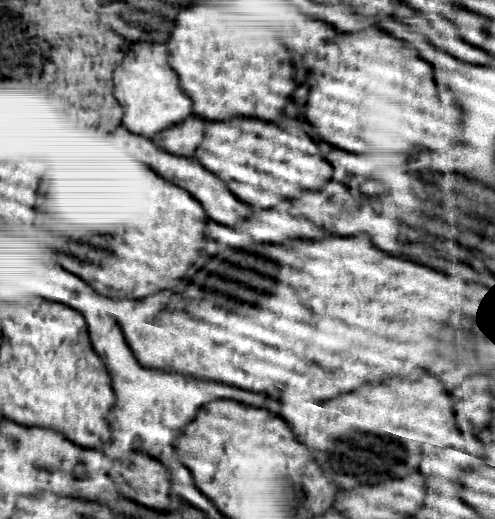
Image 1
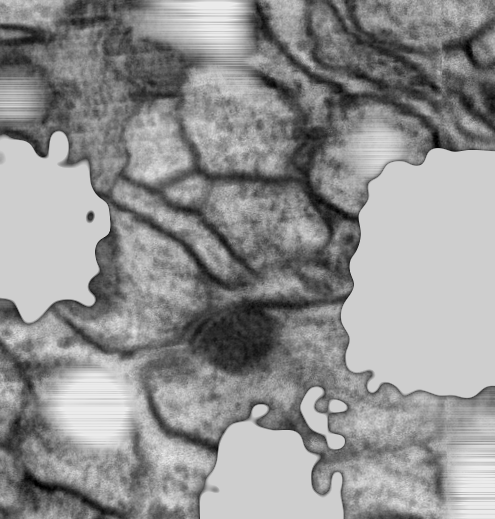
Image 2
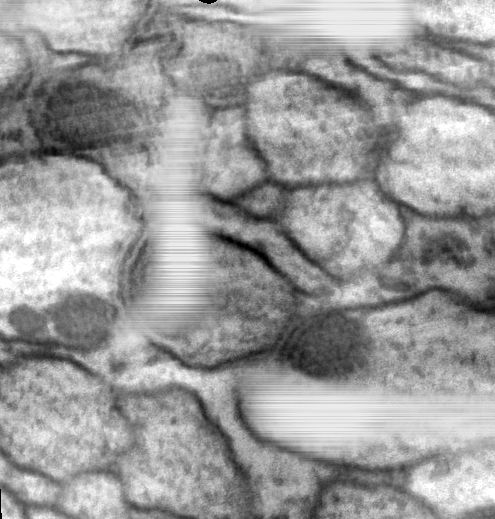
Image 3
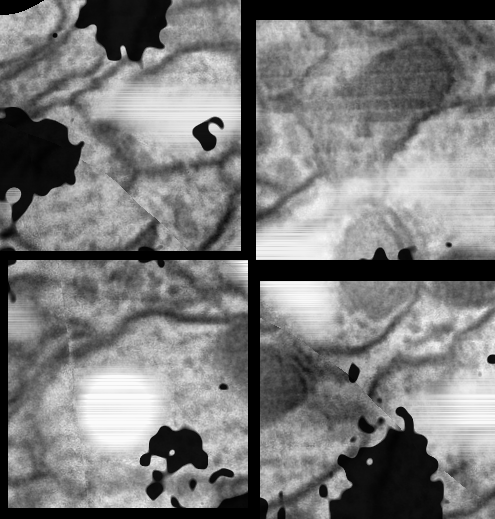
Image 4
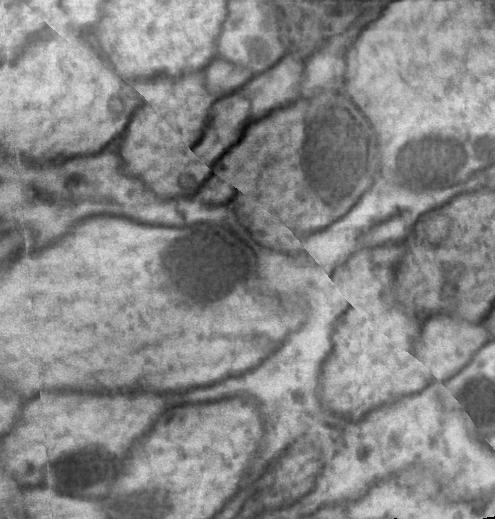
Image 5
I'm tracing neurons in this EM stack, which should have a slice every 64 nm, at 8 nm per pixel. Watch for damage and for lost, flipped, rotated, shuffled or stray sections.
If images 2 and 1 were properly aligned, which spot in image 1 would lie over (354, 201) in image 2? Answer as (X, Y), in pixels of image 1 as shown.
(355, 137)

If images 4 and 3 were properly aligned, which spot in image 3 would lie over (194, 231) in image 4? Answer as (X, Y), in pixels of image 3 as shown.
(332, 250)

